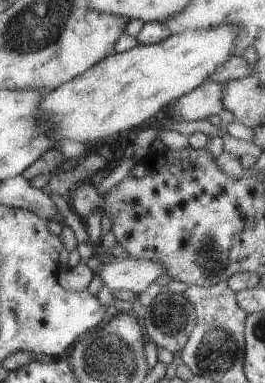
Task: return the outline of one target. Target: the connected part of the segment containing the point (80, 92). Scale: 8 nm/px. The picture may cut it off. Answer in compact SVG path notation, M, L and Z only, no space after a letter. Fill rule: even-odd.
M215 25L207 29L191 29L179 34L170 34L154 44L137 44L124 52L115 52L107 55L93 64L93 67L85 69L81 75L76 75L44 94L37 103L37 125L41 127L43 135L53 141L53 146L58 147L59 141L79 141L91 147L93 141L105 141L111 135L117 135L125 129L139 125L151 117L167 103L175 101L177 97L193 91L199 87L205 79L213 73L213 69L221 63L225 63L233 56L233 41L237 35L237 27L233 25Z

